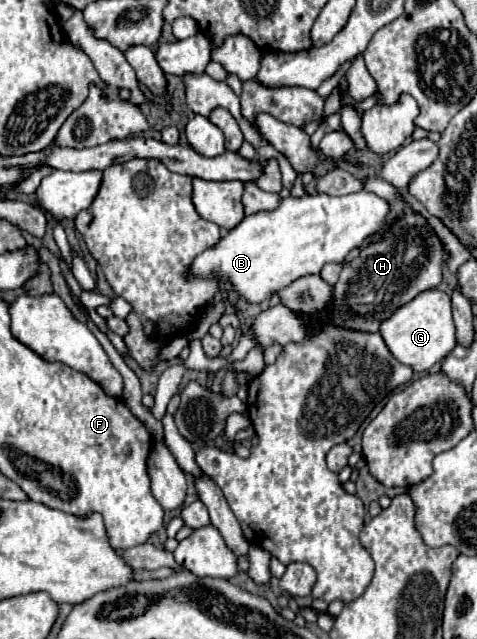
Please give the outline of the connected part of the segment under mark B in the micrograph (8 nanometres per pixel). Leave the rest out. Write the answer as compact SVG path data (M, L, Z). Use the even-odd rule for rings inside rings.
M366 190L346 196L290 196L272 212L246 216L218 244L192 260L186 278L228 282L248 304L260 304L294 280L318 274L324 264L342 262L352 248L360 248L370 234L384 226L386 214L388 202Z

